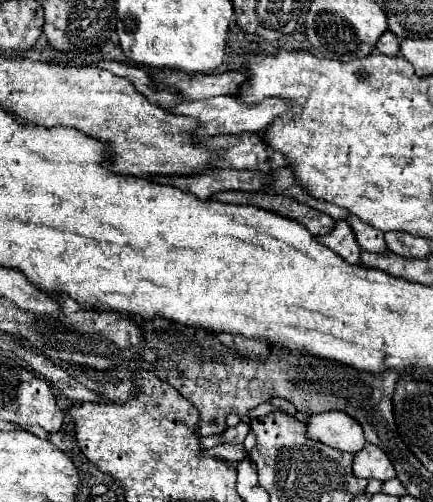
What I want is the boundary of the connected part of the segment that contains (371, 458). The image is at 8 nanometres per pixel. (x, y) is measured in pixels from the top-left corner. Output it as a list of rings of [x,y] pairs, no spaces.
[[[367,443],[353,457],[353,475],[365,479],[393,479],[395,469],[389,457],[377,445]]]

